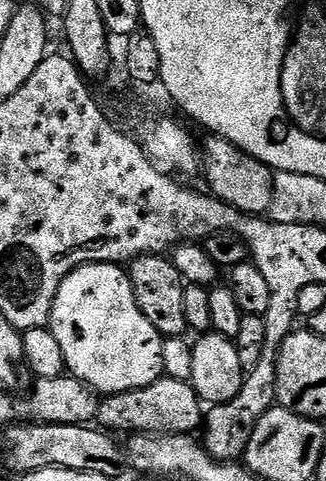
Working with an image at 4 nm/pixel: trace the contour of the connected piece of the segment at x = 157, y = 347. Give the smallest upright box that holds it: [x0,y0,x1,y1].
[48,262,164,396]

